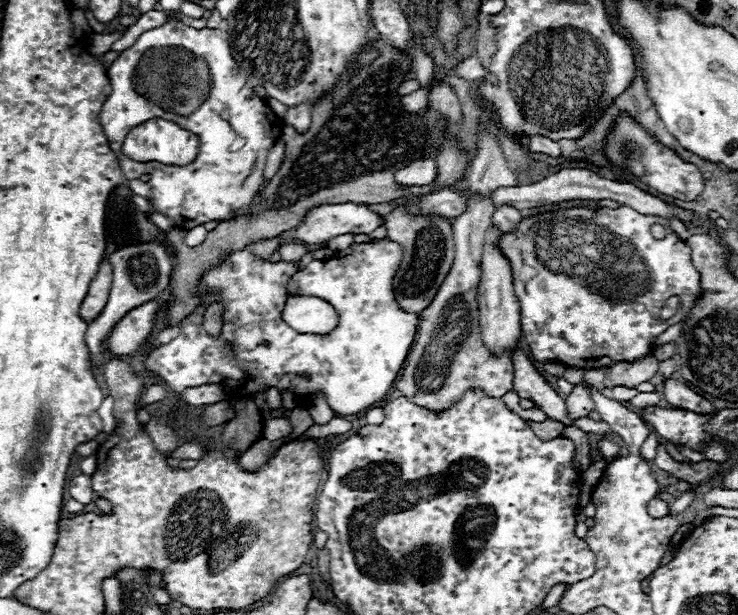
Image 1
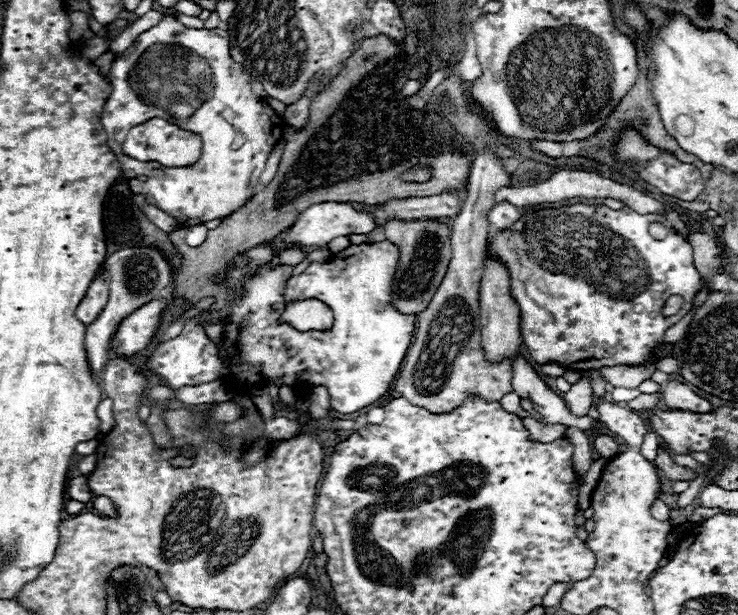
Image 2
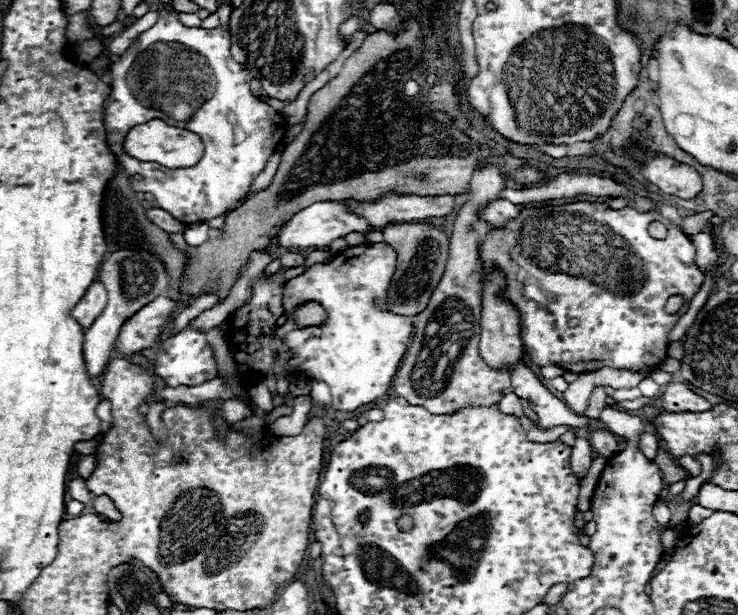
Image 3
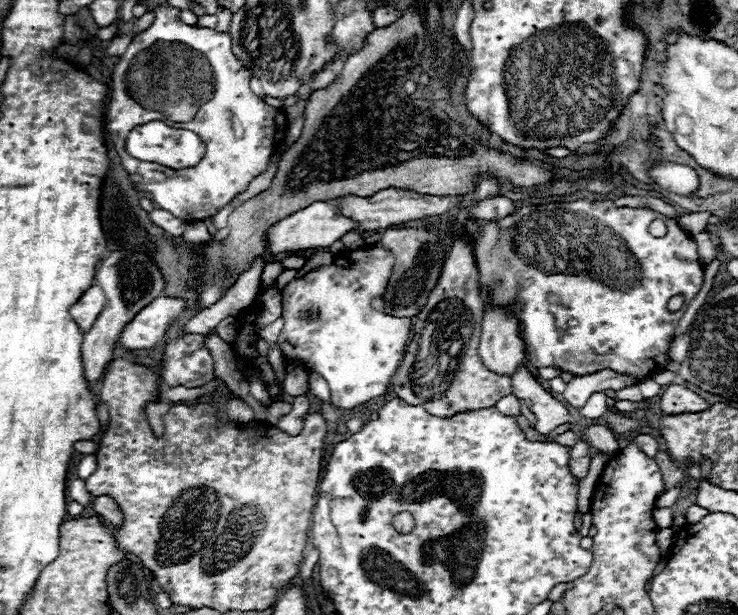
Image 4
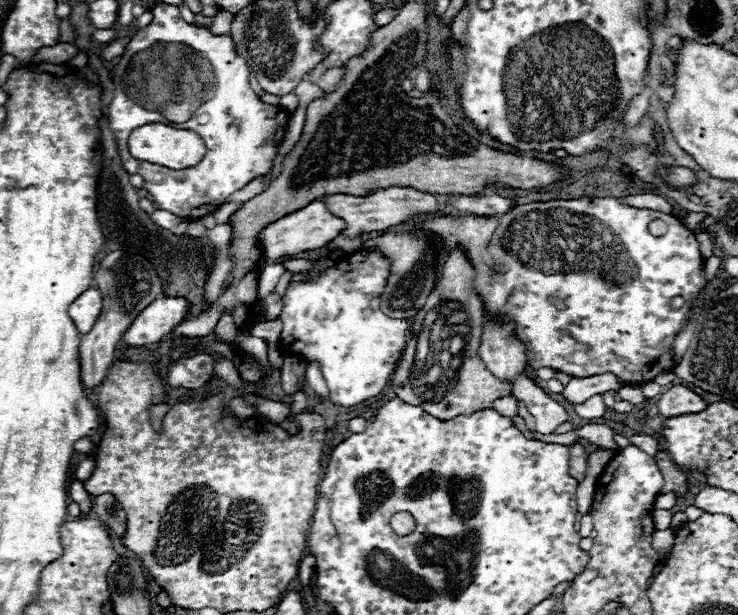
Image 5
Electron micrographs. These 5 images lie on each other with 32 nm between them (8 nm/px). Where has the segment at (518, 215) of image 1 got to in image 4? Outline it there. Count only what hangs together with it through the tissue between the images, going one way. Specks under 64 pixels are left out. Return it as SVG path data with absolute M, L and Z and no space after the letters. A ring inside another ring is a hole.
M502 196L478 202L472 208L472 214L476 218L480 218L480 220L486 220L486 222L490 222L490 220L498 222L498 220L502 220L502 218L514 214L514 212L516 212L516 204L512 200L508 200L508 198L502 198Z

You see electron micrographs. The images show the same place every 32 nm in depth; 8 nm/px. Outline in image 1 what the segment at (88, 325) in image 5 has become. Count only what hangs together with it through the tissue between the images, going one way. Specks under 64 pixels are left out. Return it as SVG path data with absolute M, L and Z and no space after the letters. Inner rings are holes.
M104 256L104 260L100 262L100 270L94 276L94 280L90 282L88 294L80 306L80 316L86 322L92 322L104 308L104 304L108 302L108 294L110 294L110 284L112 284L112 266L108 262L108 258Z

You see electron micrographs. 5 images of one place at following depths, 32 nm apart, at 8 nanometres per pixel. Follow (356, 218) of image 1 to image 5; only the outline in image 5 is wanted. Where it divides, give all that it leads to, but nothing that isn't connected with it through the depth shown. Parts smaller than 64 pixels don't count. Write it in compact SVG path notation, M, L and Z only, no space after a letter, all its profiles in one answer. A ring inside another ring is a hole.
M312 202L306 208L288 214L276 222L272 222L262 234L260 234L260 242L264 248L264 256L272 262L278 262L282 258L290 258L296 256L300 252L308 252L308 250L316 250L322 248L324 244L328 244L330 240L334 240L336 236L340 236L340 232L346 228L346 222L338 216L334 216L332 212L328 212L324 202Z

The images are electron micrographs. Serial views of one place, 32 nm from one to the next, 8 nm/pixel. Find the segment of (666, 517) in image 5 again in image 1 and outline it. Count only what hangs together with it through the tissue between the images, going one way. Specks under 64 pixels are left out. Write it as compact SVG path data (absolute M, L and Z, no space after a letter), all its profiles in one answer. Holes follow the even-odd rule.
M654 496L654 498L648 502L648 512L650 512L650 516L656 516L656 518L668 516L668 506L666 506L666 502L664 502L662 498Z

